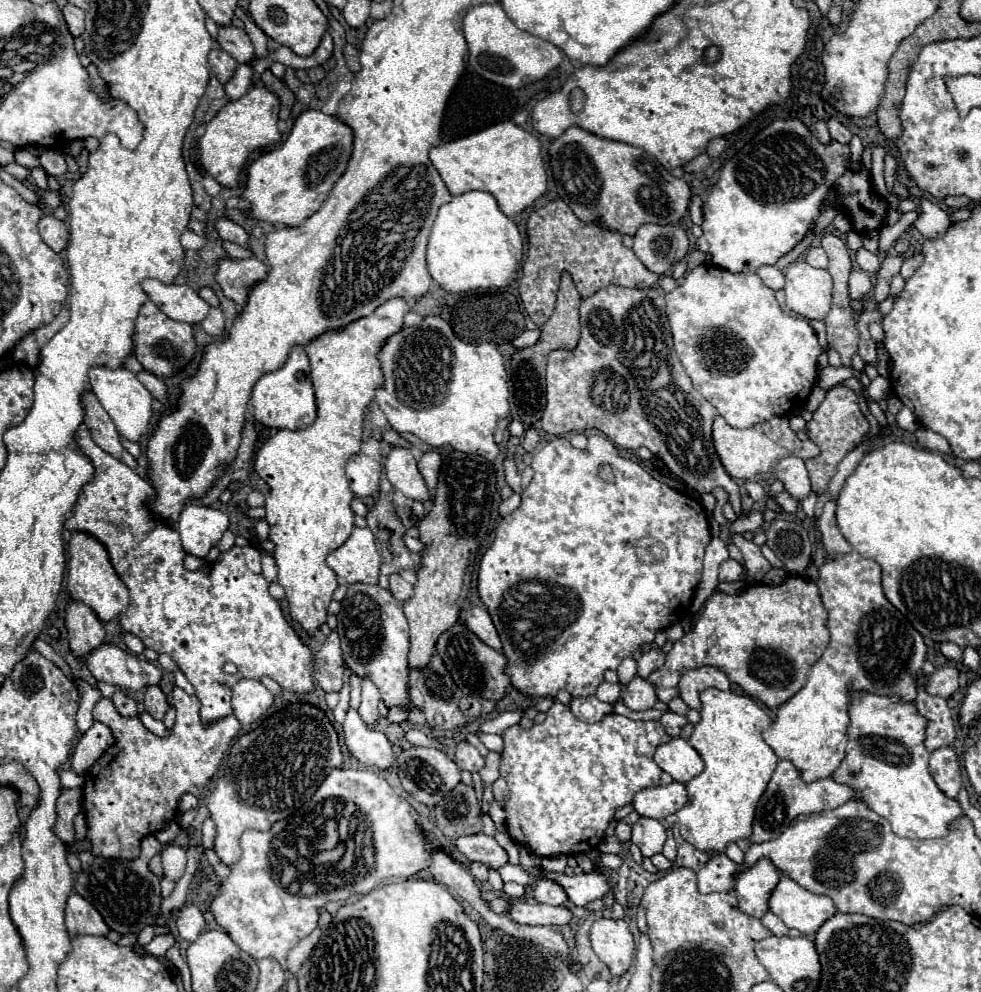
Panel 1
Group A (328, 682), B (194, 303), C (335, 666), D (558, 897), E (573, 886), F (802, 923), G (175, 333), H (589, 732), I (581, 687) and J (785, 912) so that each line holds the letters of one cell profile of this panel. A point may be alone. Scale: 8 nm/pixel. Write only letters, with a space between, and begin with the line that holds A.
A C
B
D
E
F J
G
H
I

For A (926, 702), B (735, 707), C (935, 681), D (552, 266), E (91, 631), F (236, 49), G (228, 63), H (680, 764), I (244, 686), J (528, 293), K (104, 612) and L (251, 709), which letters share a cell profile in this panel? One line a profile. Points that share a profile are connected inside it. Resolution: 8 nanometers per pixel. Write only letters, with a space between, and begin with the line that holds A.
A
B
C
D J
E
F
G
H
I L
K

